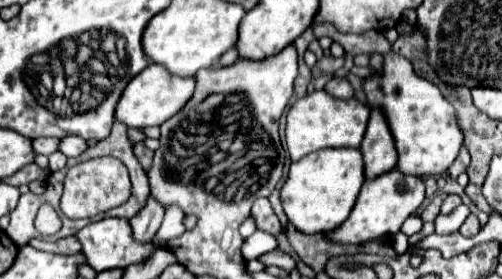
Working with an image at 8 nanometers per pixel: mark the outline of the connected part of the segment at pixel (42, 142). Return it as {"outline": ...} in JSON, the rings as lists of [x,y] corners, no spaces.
{"outline":[[[36,138],[32,140],[32,148],[36,154],[50,156],[52,152],[58,150],[58,138]]]}

